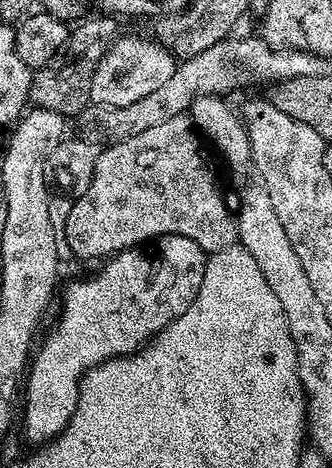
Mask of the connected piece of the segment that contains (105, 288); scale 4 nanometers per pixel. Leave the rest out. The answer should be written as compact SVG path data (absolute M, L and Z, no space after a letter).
M163 235L161 239L153 240L149 245L139 246L137 249L128 251L119 251L117 255L107 258L104 267L100 268L91 279L78 279L66 291L66 296L62 299L62 320L55 325L50 331L50 336L41 343L37 348L36 354L33 356L32 362L28 367L28 374L24 379L24 403L26 399L26 435L34 442L34 445L45 445L50 440L55 439L59 433L70 424L72 413L78 404L78 394L82 388L82 379L86 376L86 372L94 367L99 367L101 363L107 363L108 360L121 360L124 355L133 355L141 352L142 348L149 344L150 340L155 338L160 332L166 330L169 323L179 319L184 312L193 305L193 299L198 293L205 281L205 265L208 258L207 252L200 249L200 245L196 245L196 241L192 241L188 237L180 237L179 235Z

